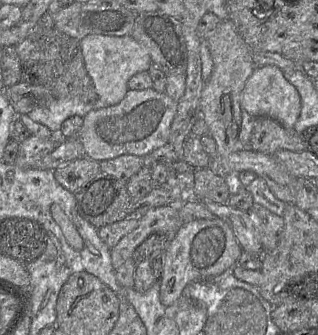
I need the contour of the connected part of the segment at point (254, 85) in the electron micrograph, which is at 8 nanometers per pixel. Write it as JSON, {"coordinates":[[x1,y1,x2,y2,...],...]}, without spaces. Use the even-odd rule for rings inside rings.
{"coordinates":[[273,65,254,68,241,94,240,104,241,109,251,116,272,118,288,131,293,131,301,113,301,98,297,89,284,77,283,72]]}

